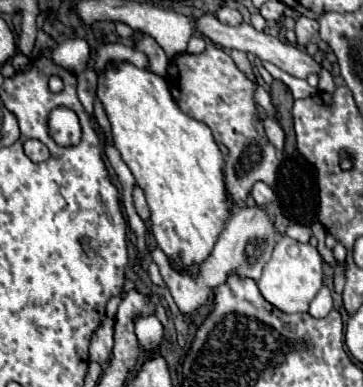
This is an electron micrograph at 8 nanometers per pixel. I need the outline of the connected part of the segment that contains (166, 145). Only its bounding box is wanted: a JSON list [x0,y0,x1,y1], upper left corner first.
[97,63,231,273]

